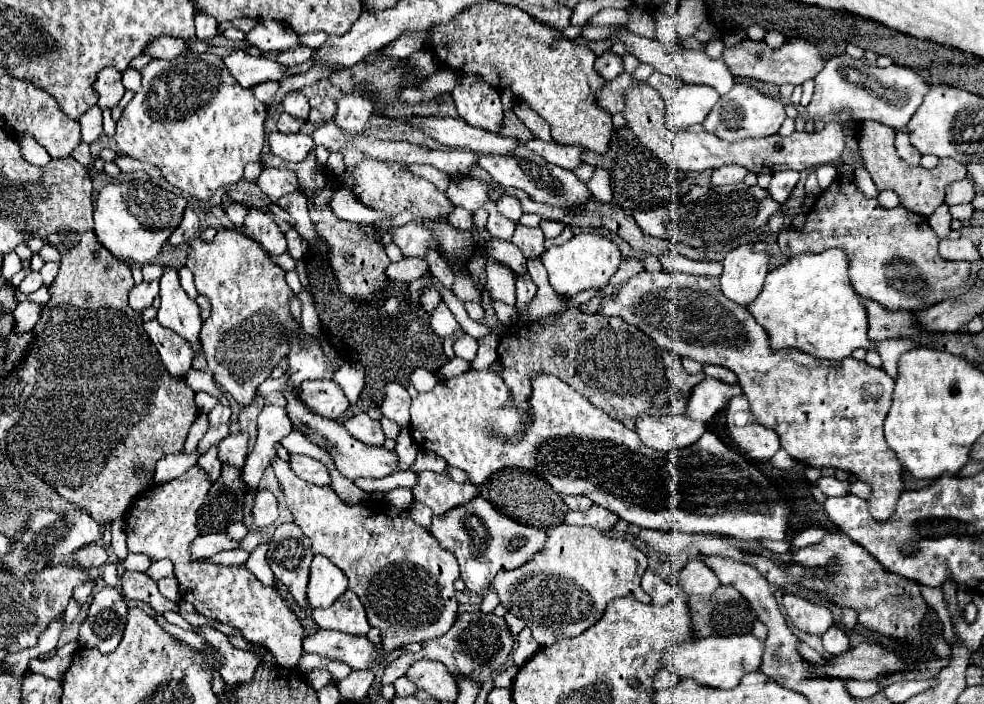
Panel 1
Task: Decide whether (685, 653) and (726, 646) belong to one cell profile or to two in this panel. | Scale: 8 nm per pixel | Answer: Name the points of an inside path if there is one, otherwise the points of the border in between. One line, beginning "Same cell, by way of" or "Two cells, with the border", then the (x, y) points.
Same cell, by way of (706, 655)

